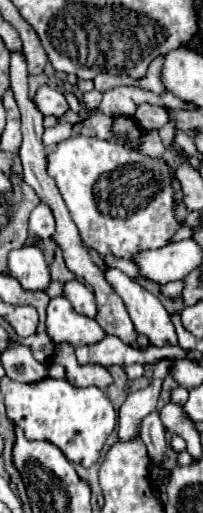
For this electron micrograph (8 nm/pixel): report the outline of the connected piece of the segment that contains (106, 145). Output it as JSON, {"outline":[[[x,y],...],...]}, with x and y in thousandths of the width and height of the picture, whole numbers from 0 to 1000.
{"outline":[[[365,261],[335,273],[286,277],[286,288],[236,304],[236,339],[276,351],[286,370],[335,402],[335,413],[365,437],[384,441],[404,472],[433,483],[463,483],[483,495],[522,491],[571,503],[650,507],[680,491],[759,487],[837,476],[847,460],[897,444],[897,433],[867,429],[857,417],[867,409],[867,386],[847,363],[857,335],[828,339],[828,320],[778,308],[709,304],[581,277]]]}

